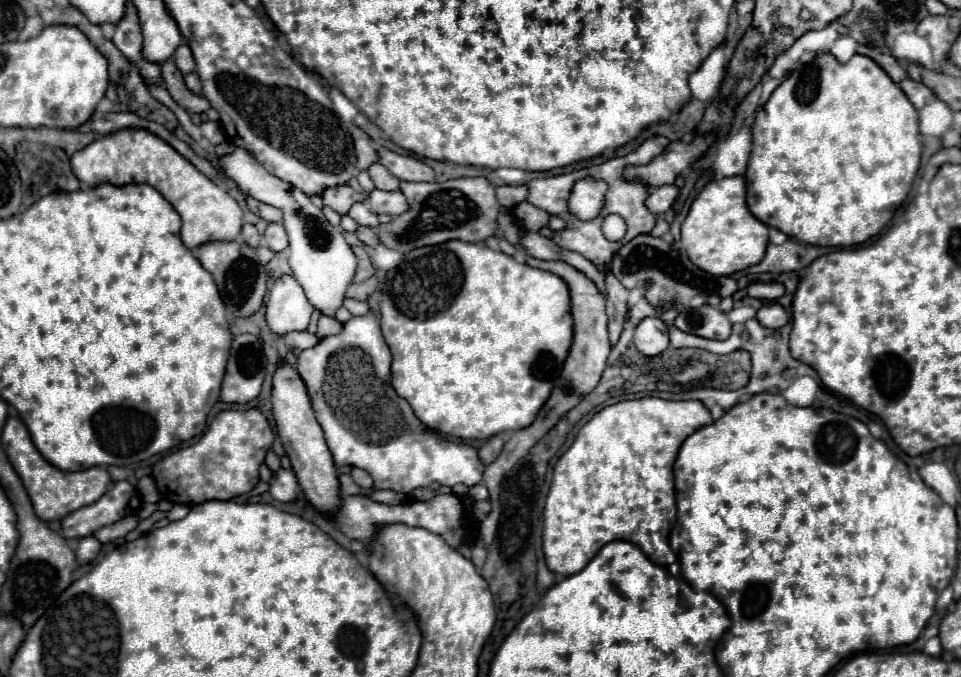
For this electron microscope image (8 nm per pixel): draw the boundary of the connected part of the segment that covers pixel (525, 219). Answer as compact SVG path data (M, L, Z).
M529 201L519 203L519 205L513 209L513 215L515 215L515 219L519 221L519 225L523 225L523 227L529 229L529 231L539 231L541 227L545 227L545 225L549 223L549 217L551 217L547 211L543 211L543 209L539 209L539 207L531 205Z

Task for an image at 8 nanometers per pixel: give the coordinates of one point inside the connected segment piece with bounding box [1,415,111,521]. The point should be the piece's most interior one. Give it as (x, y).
(54, 493)

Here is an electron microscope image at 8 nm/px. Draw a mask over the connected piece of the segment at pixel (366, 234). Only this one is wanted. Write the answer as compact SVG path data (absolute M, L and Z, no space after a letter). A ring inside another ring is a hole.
M357 227L357 237L365 243L365 245L379 245L379 239L377 239L377 235L375 235L375 231L371 229L371 227Z

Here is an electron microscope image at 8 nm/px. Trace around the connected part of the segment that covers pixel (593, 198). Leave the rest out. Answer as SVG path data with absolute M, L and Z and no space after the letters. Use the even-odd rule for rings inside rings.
M593 177L579 179L571 189L571 195L567 199L567 209L579 221L591 221L601 213L605 205L605 193L607 193L607 183L603 179L593 179Z

